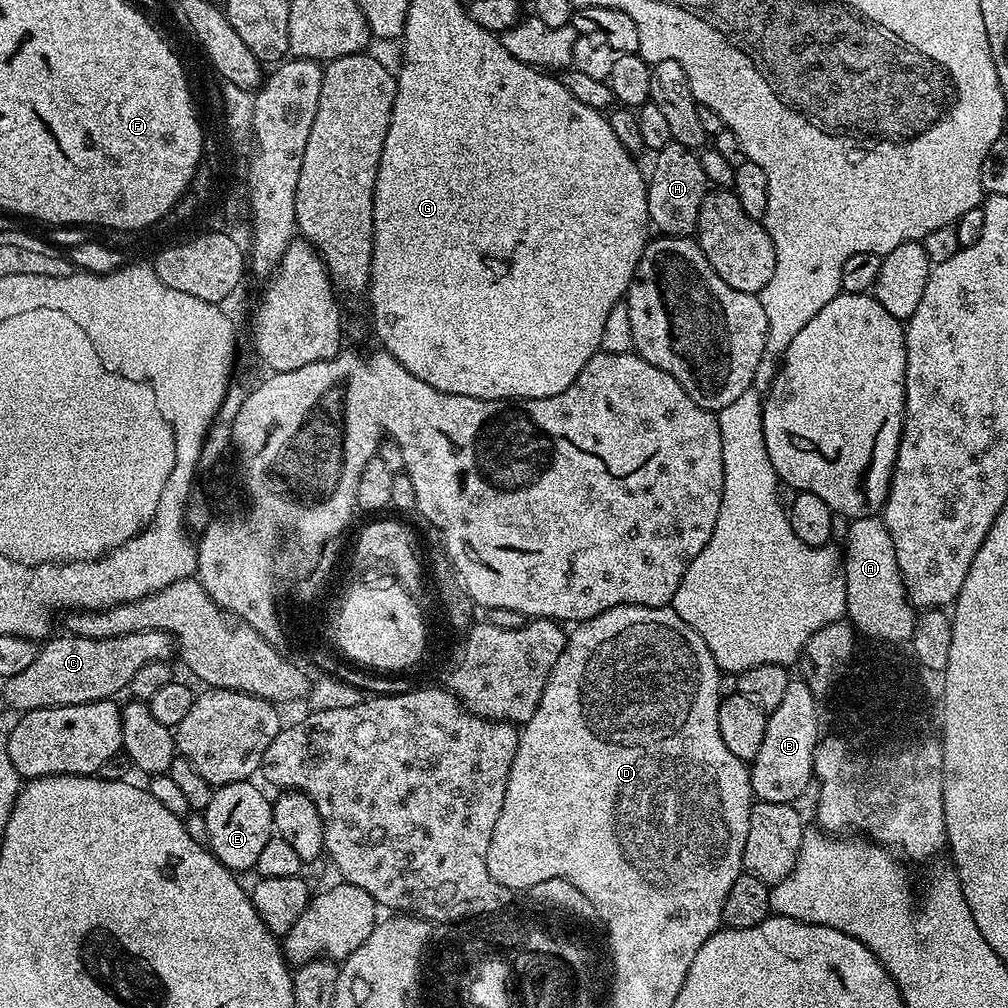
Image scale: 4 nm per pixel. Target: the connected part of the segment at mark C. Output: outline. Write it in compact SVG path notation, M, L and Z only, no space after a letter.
M162 630L122 634L114 638L63 635L45 639L39 645L29 668L22 670L22 674L14 674L3 681L4 700L16 714L119 697L119 692L123 693L127 689L130 678L134 678L134 674L137 670L142 670L142 666L159 660L168 662L174 656L174 637Z

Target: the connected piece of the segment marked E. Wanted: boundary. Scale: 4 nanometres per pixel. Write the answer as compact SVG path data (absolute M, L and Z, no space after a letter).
M239 780L233 784L219 785L210 798L210 806L202 809L204 816L204 832L208 835L207 847L232 872L243 874L244 871L255 869L258 854L265 848L268 839L274 835L272 827L272 800L264 797L248 780Z

